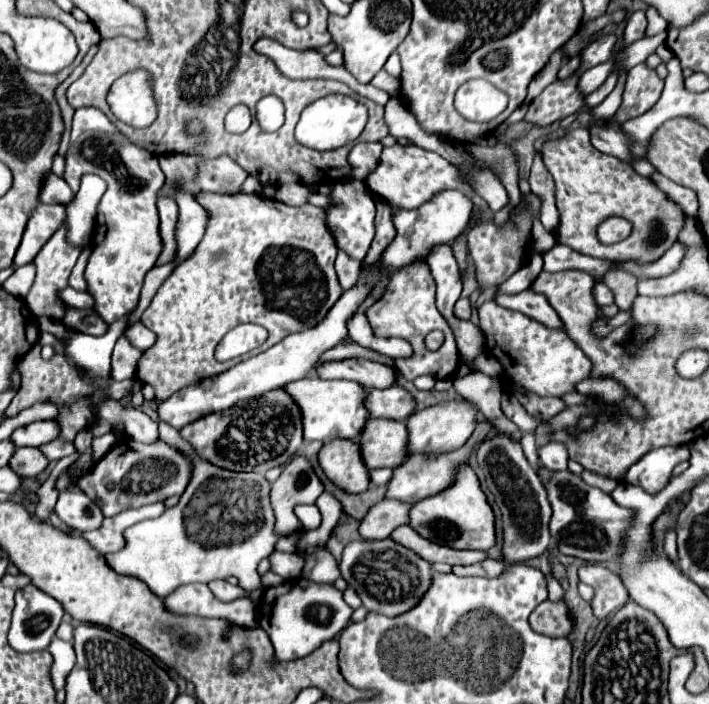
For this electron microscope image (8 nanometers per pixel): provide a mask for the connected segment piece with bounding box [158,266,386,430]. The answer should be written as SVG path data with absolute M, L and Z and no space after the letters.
M368 266L368 274L364 274L352 290L346 290L340 296L340 300L332 306L332 310L328 312L324 322L320 322L320 326L314 326L312 330L306 330L306 332L296 332L296 334L284 338L282 342L278 342L276 346L268 348L266 352L252 356L252 358L232 366L230 370L218 374L216 378L206 378L192 386L186 386L184 390L178 390L168 400L158 404L158 418L164 420L166 424L174 426L176 430L182 430L186 424L194 422L196 418L202 418L212 412L224 412L224 410L236 406L240 400L252 400L252 398L262 396L264 392L284 386L288 382L308 378L312 374L314 364L320 360L320 356L326 350L330 350L332 346L336 346L348 334L346 320L358 310L358 304L368 296L368 292L378 276L386 276L386 270L380 270L378 266Z

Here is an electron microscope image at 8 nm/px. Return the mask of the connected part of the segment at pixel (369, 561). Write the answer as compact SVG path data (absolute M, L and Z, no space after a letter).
M390 538L378 542L350 542L344 548L342 562L340 562L342 578L356 590L362 600L362 606L368 612L384 614L384 616L400 616L422 600L422 596L432 586L432 570L426 560L416 556L412 550L392 542Z

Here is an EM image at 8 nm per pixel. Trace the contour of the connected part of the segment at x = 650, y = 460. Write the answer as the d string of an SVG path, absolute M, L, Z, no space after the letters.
M687 445L658 448L642 456L636 464L632 464L622 480L632 486L642 486L646 492L652 494L668 484L672 468L678 462L688 461L689 458L690 451Z

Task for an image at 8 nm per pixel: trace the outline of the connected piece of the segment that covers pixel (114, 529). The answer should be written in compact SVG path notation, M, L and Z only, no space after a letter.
M150 504L144 508L132 508L126 512L120 512L118 516L106 518L104 526L92 534L82 534L88 542L92 542L92 546L96 550L100 550L102 554L112 554L118 552L126 546L124 540L124 530L134 526L140 520L148 520L148 518L158 518L164 512L164 504Z

